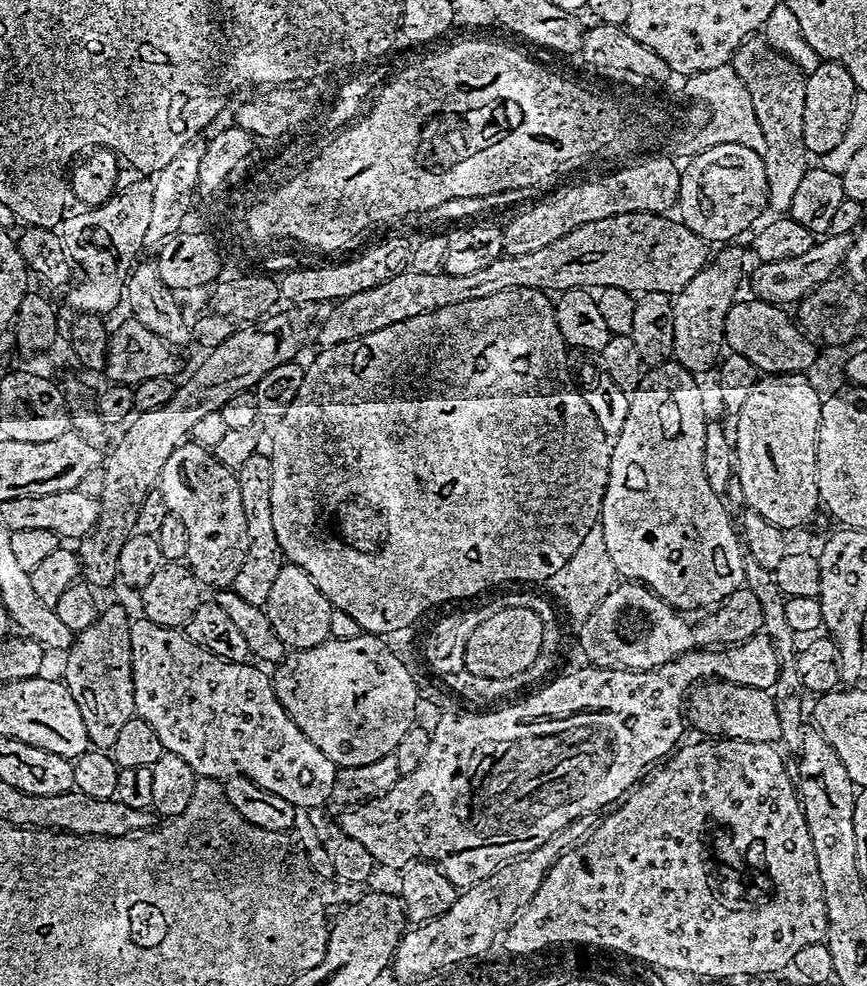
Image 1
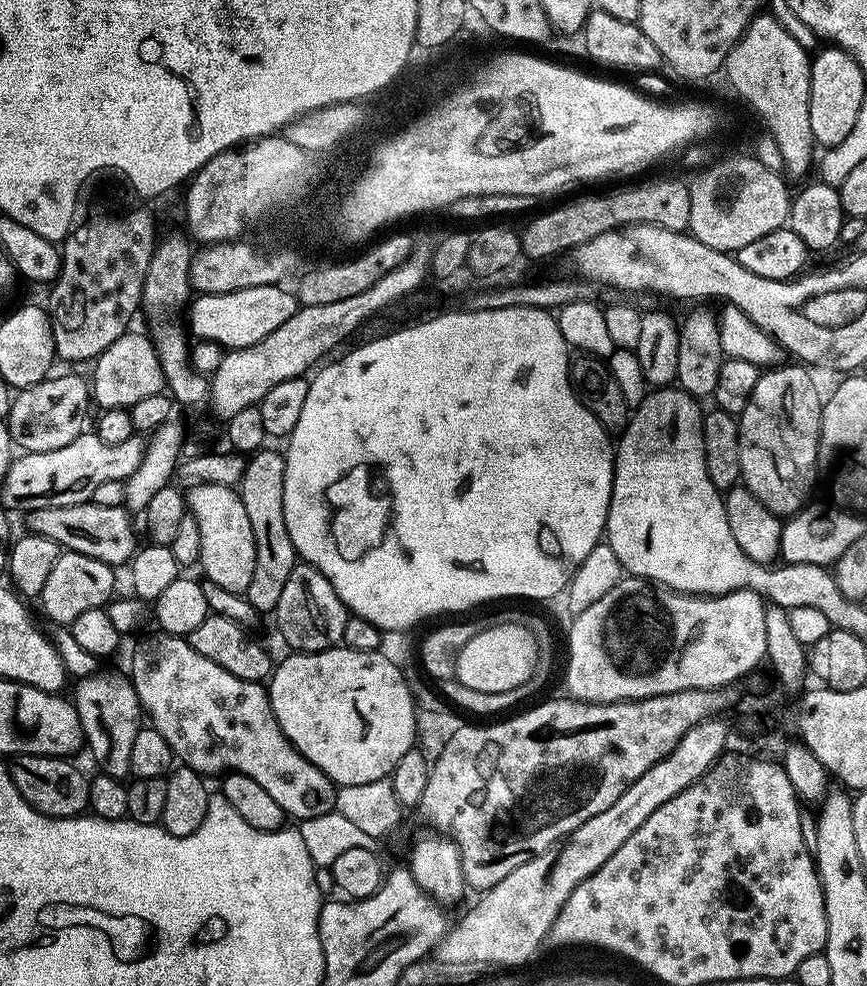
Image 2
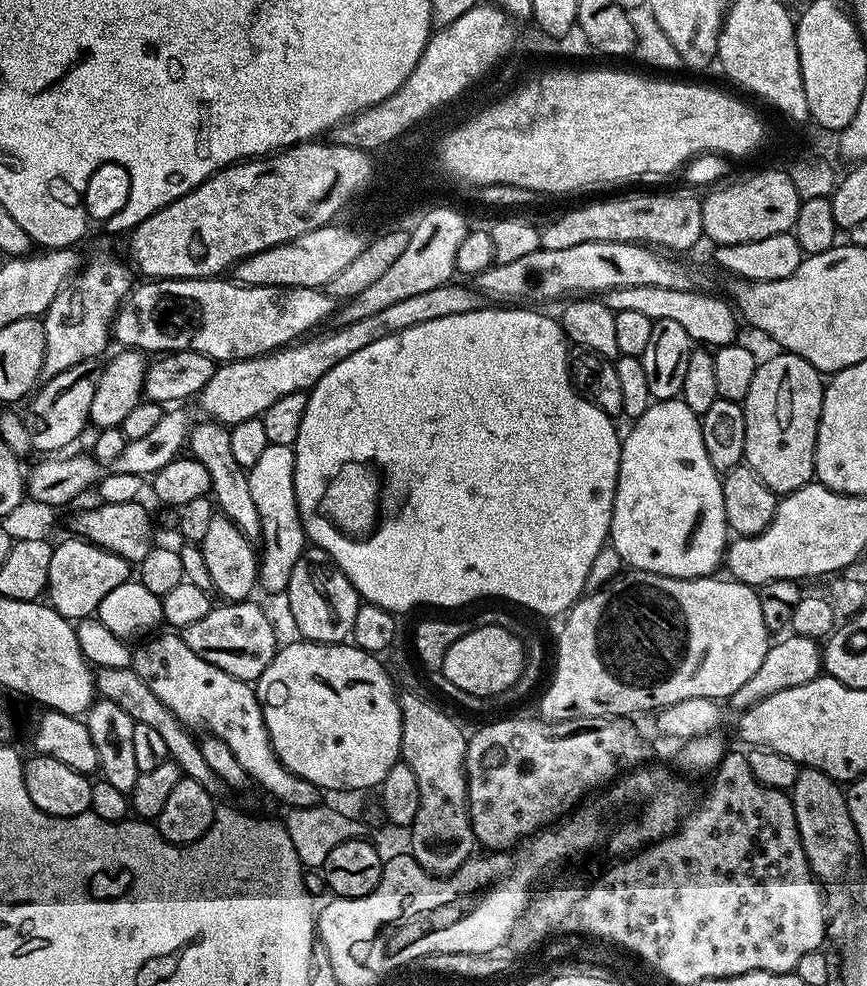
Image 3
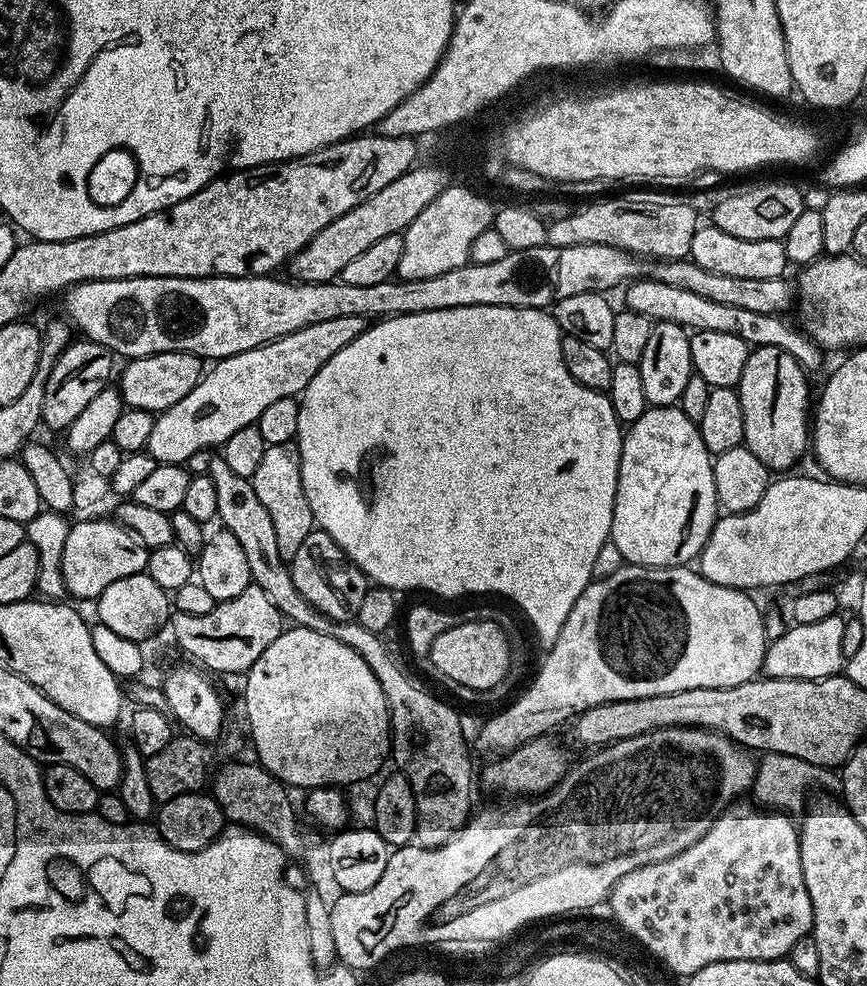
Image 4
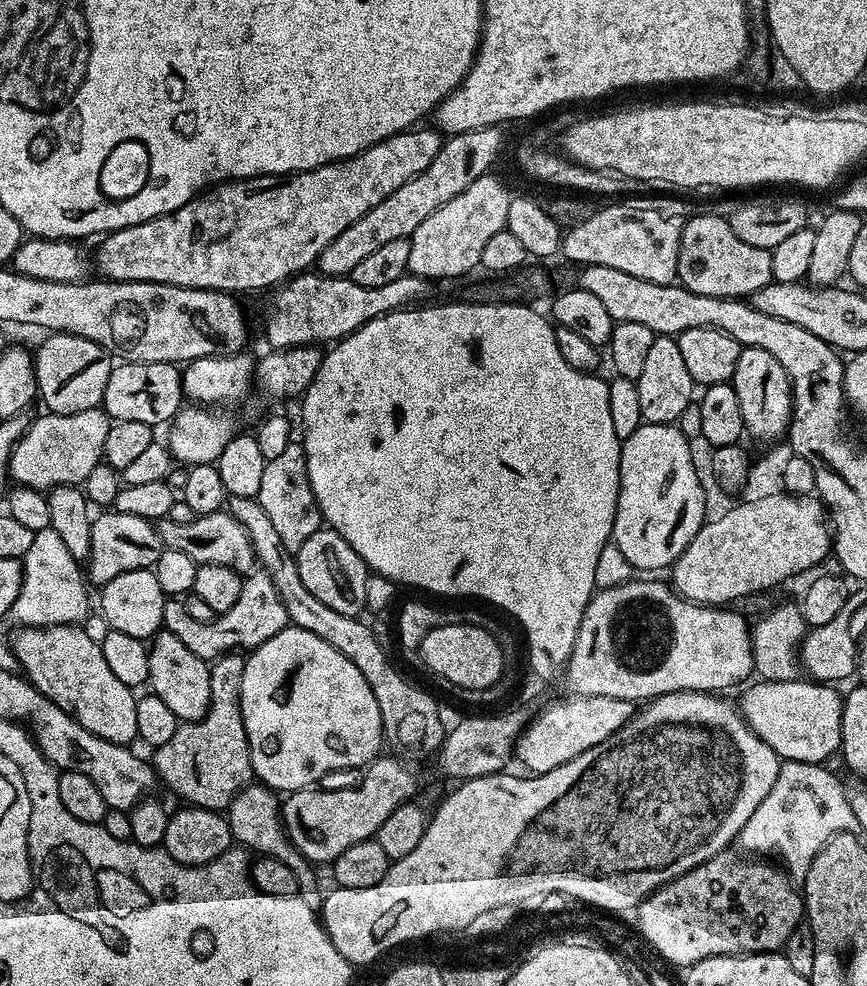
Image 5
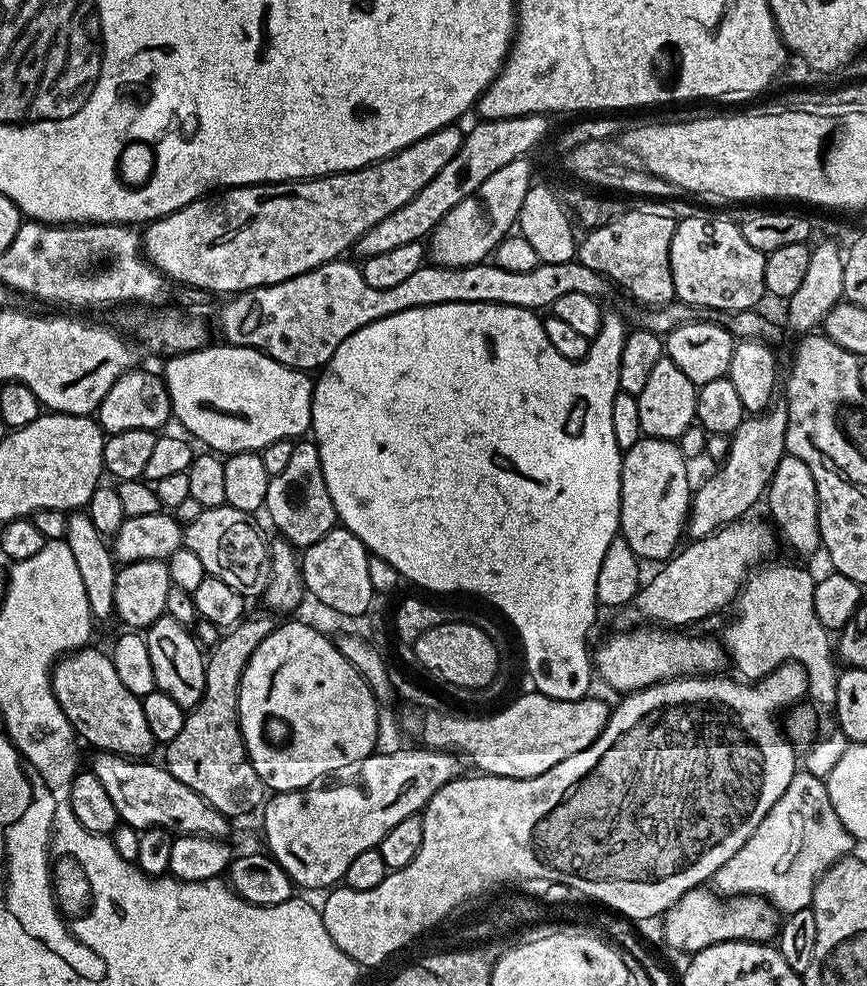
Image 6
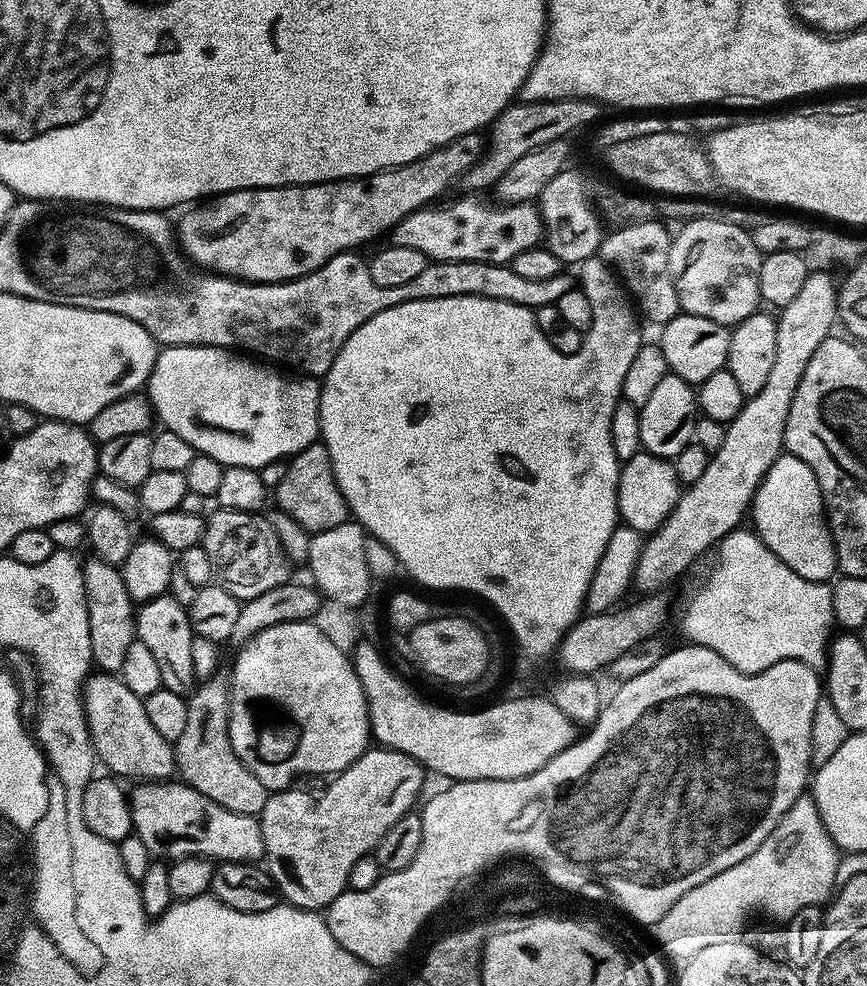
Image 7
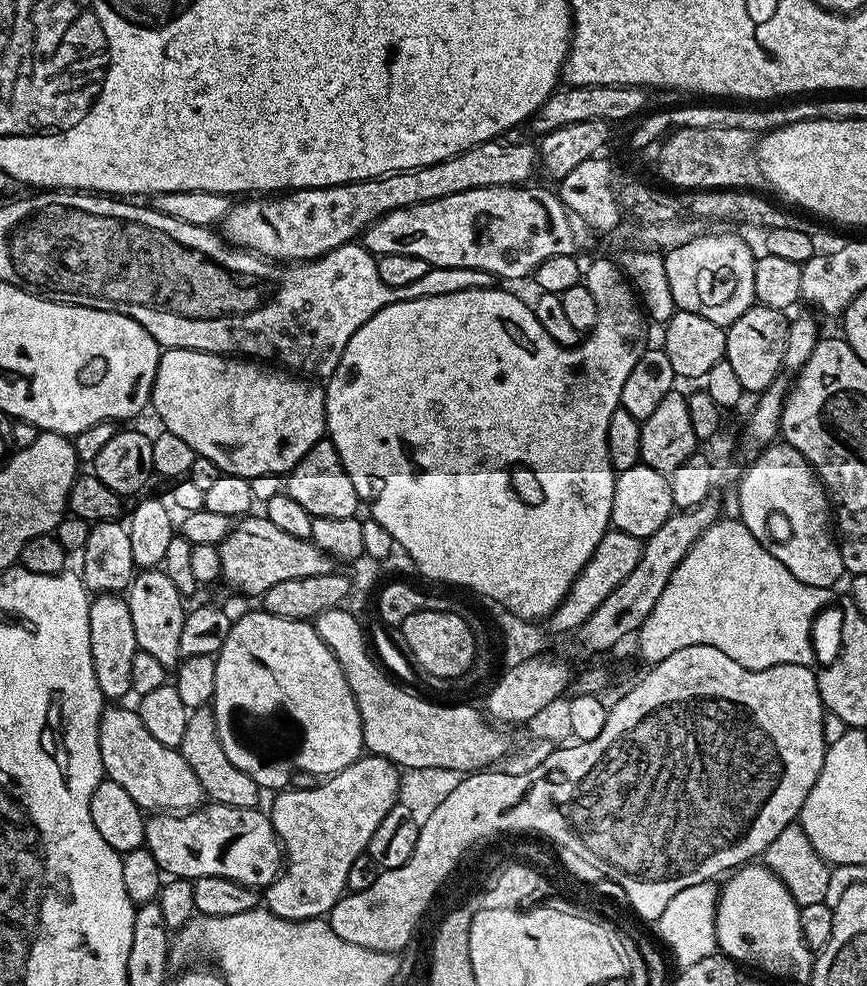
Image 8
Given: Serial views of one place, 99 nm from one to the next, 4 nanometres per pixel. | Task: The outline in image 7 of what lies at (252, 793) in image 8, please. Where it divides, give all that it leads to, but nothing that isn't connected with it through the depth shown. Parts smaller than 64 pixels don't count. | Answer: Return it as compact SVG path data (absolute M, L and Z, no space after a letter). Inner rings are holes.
M217 674L197 683L187 697L186 726L182 730L182 738L174 741L176 772L183 783L198 790L198 794L206 794L210 802L218 802L218 806L226 806L226 810L234 810L238 814L259 817L266 806L270 790L258 782L258 778L241 762L238 754L234 754L228 729L232 689L229 681L225 677L223 680L222 676Z

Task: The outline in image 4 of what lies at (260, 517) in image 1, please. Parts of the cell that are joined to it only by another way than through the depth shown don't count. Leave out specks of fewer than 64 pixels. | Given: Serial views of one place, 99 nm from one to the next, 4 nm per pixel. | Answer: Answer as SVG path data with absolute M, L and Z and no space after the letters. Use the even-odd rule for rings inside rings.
M295 443L267 445L262 454L262 462L250 479L254 494L258 494L262 506L266 506L266 514L270 514L270 522L274 522L278 554L290 562L294 554L298 554L298 546L302 546L306 534L314 531L310 502L306 502L306 490L302 490L302 464Z

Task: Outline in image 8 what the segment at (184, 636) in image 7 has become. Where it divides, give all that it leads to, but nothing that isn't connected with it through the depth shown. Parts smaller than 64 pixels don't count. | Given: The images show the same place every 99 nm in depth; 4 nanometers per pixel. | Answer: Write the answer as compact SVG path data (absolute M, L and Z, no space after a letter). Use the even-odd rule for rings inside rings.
M145 568L133 575L126 589L126 599L134 622L137 649L158 658L164 668L175 669L182 659L180 647L186 615L186 600L181 596L178 586L174 586L174 582L170 582L168 575L160 568Z

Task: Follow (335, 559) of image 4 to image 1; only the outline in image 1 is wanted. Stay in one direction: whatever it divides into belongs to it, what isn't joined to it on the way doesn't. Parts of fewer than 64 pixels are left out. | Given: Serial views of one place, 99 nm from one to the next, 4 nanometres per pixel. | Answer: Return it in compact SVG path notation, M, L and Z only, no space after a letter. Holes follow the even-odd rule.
M285 562L282 570L278 570L278 579L273 583L270 598L266 598L263 609L278 638L282 638L289 649L313 648L330 637L332 603L326 594L322 594L322 590L318 590L318 586L314 586L314 578L310 578L310 574L296 564Z

